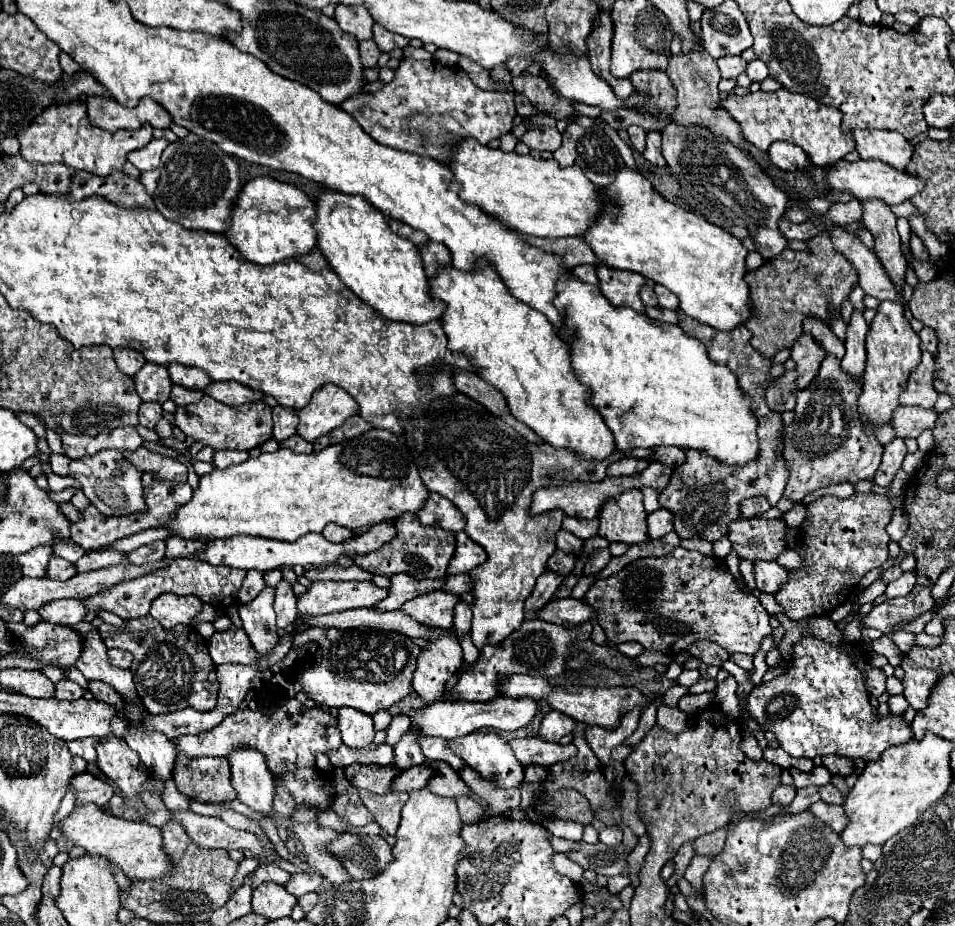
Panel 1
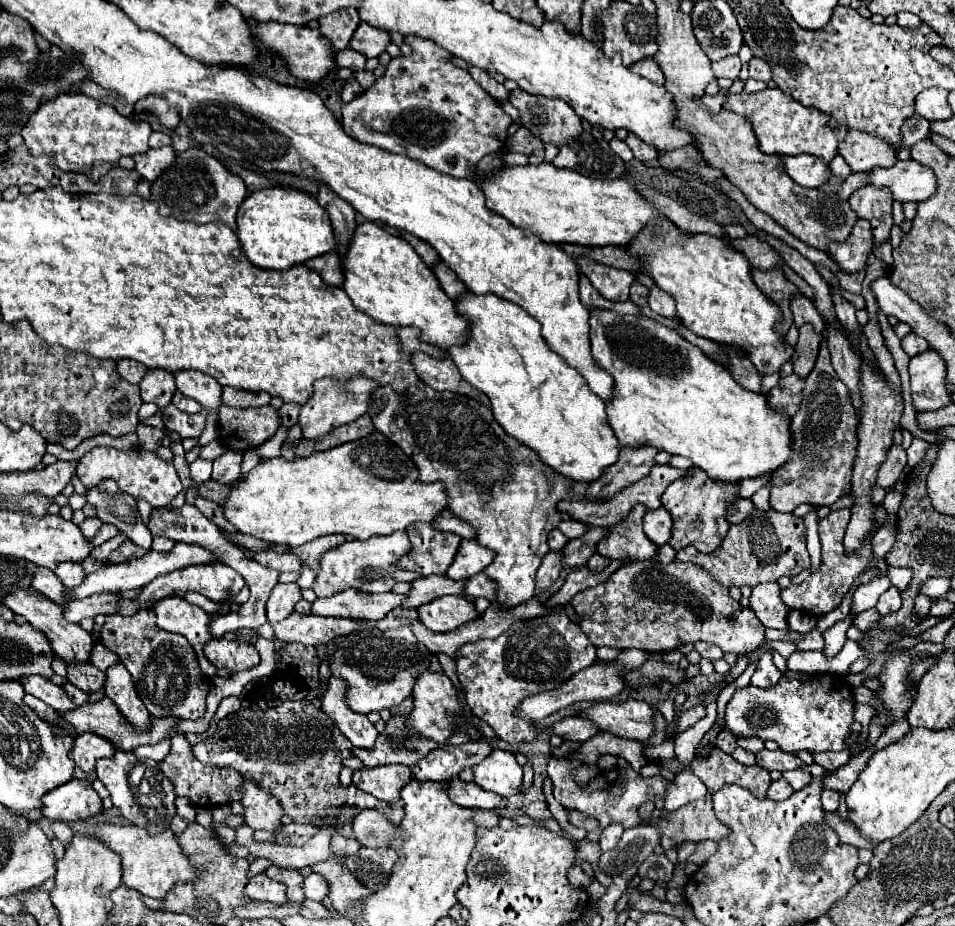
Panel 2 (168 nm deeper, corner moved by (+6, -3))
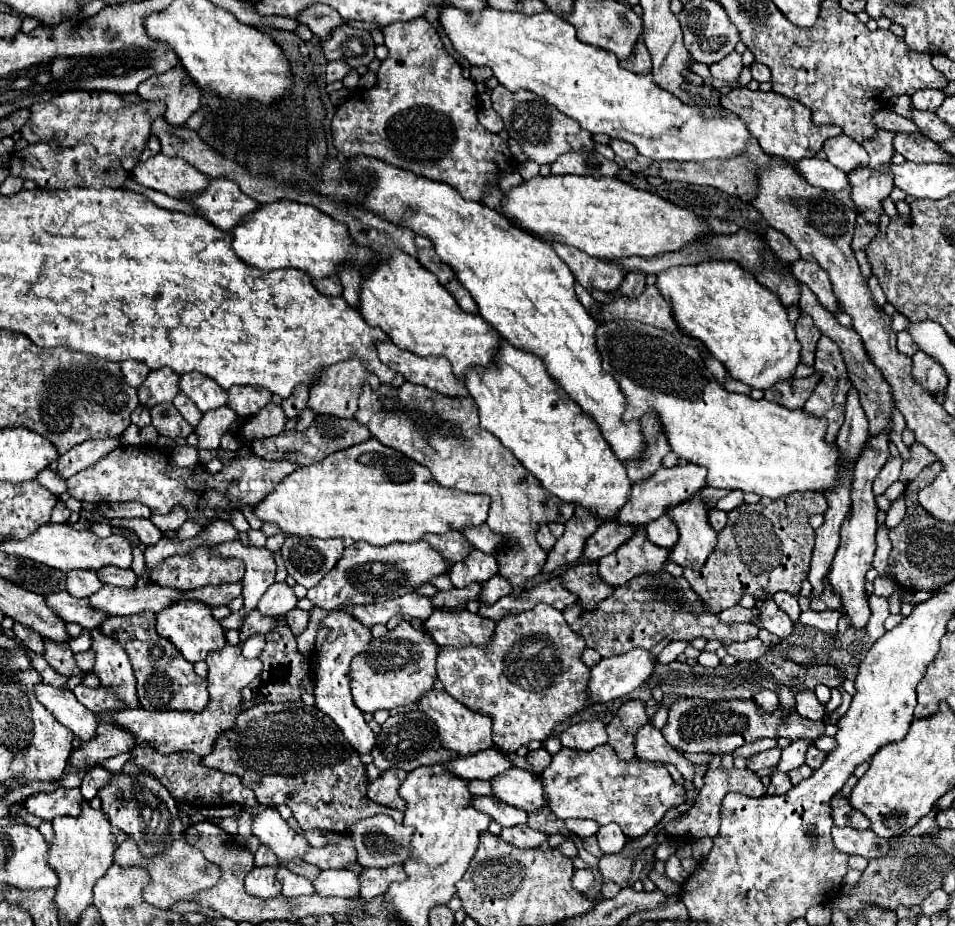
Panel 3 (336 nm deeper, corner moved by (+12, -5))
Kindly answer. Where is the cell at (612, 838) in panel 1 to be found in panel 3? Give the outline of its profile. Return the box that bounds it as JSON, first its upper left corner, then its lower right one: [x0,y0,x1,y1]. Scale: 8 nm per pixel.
[596,823,626,853]

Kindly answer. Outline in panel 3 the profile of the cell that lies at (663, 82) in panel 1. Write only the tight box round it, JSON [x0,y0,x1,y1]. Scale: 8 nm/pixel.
[620,39,652,73]

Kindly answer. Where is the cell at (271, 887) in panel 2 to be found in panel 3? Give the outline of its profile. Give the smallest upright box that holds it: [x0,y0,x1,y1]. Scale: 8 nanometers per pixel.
[246,867,280,899]

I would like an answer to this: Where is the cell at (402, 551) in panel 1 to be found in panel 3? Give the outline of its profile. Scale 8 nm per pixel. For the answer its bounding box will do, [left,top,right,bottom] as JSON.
[426,531,474,563]

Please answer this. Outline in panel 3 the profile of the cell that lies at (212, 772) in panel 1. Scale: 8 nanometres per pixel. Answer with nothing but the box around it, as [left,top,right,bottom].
[130,745,258,807]

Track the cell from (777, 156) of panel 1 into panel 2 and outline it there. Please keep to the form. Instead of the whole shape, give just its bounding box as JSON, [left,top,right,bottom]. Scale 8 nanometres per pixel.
[782,155,830,187]

